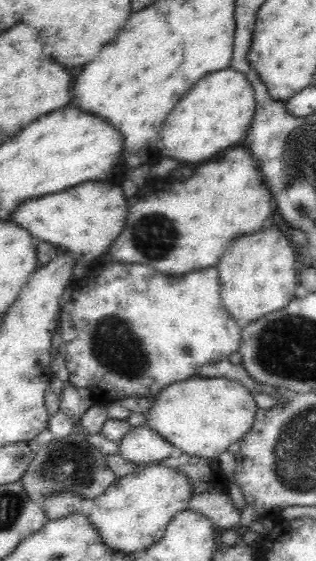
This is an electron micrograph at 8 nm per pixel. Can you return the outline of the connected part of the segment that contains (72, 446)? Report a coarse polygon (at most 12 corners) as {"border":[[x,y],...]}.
{"border":[[79,432],[46,445],[18,481],[32,500],[93,500],[116,480]]}

